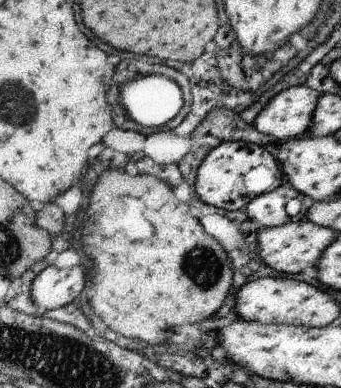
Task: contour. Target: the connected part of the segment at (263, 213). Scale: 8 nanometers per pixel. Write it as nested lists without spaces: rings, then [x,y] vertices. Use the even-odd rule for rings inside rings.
[[[281,186],[276,190],[261,194],[246,205],[248,220],[265,227],[275,227],[290,221],[298,221],[305,216],[309,206],[314,202],[309,196],[299,193],[293,187]],[[291,198],[298,198],[302,203],[300,213],[294,218],[288,216],[285,205]]]

